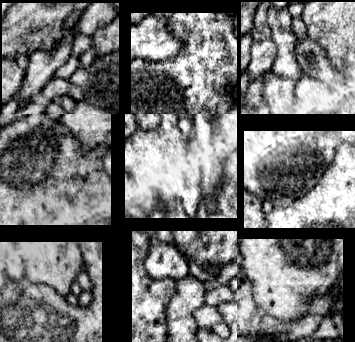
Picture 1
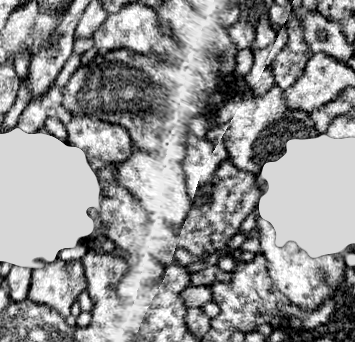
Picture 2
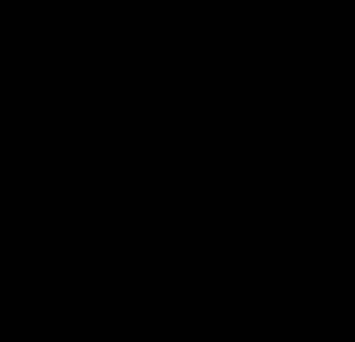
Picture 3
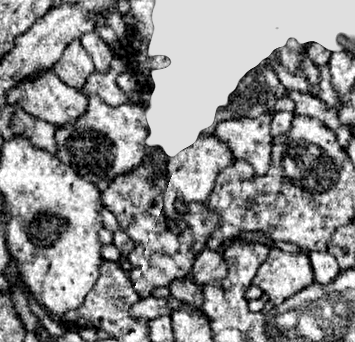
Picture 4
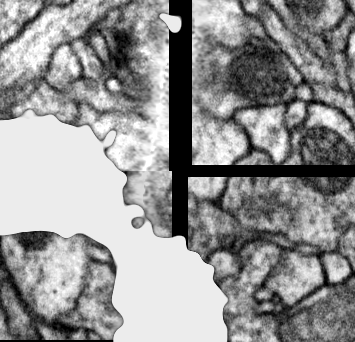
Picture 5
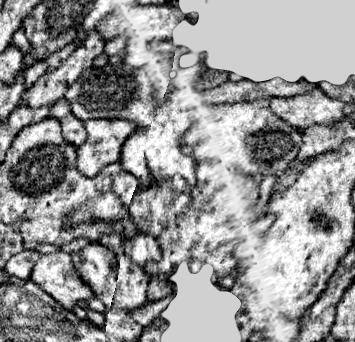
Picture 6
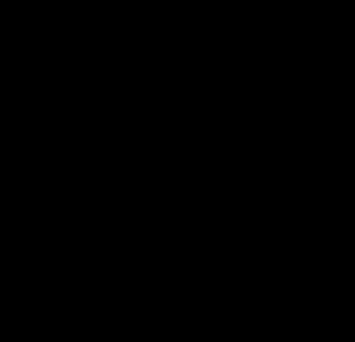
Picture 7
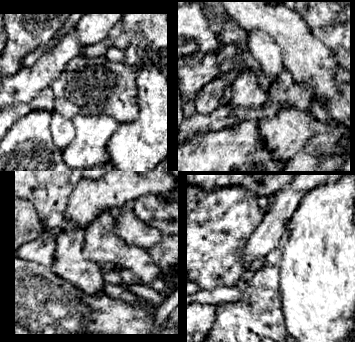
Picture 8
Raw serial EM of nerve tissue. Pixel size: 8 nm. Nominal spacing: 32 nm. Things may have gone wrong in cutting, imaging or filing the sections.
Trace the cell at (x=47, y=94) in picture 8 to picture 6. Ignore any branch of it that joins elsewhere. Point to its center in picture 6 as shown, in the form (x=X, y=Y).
(x=62, y=108)

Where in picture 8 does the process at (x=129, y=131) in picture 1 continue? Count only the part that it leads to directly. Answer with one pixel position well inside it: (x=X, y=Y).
(x=88, y=150)

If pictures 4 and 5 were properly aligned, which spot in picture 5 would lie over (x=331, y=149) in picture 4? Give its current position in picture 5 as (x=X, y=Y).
(x=348, y=137)

